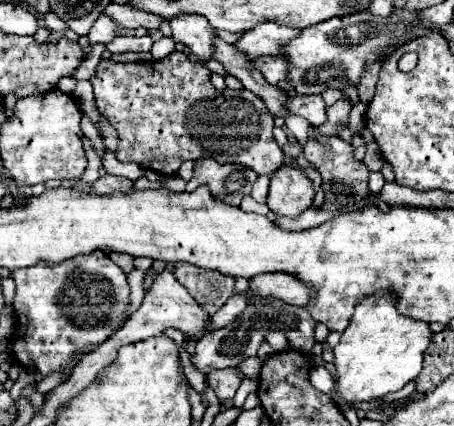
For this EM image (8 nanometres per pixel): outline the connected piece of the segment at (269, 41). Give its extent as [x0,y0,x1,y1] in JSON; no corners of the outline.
[236,21,300,59]

